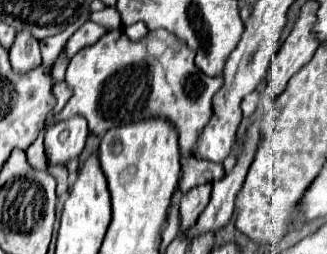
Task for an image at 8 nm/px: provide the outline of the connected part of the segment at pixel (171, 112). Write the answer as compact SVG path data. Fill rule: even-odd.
M112 29L70 59L66 83L72 89L72 97L58 115L48 116L44 129L62 119L82 115L88 121L90 133L104 135L118 125L164 117L178 129L180 151L188 155L198 143L200 131L210 121L212 95L220 89L222 79L206 77L194 65L194 51L168 31L148 31L146 37L132 41L124 29Z

